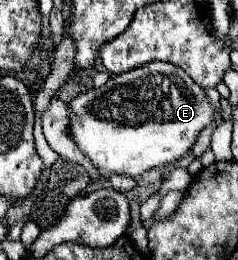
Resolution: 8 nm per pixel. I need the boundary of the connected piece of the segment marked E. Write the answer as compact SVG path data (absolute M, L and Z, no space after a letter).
M150 61L142 67L136 67L134 71L112 75L104 87L80 93L68 103L68 107L68 131L78 151L82 151L102 173L132 177L180 159L194 145L198 133L212 121L212 107L206 99L204 89L196 85L190 75L182 71L182 67L166 61Z

